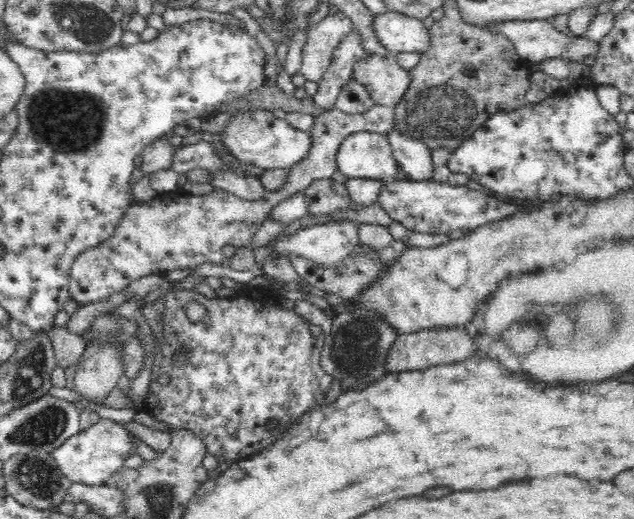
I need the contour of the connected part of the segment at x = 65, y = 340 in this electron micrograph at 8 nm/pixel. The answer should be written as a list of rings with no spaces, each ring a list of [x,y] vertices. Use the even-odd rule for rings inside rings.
[[[54,325],[49,331],[53,345],[54,361],[58,367],[69,368],[83,357],[86,340],[67,327]]]

